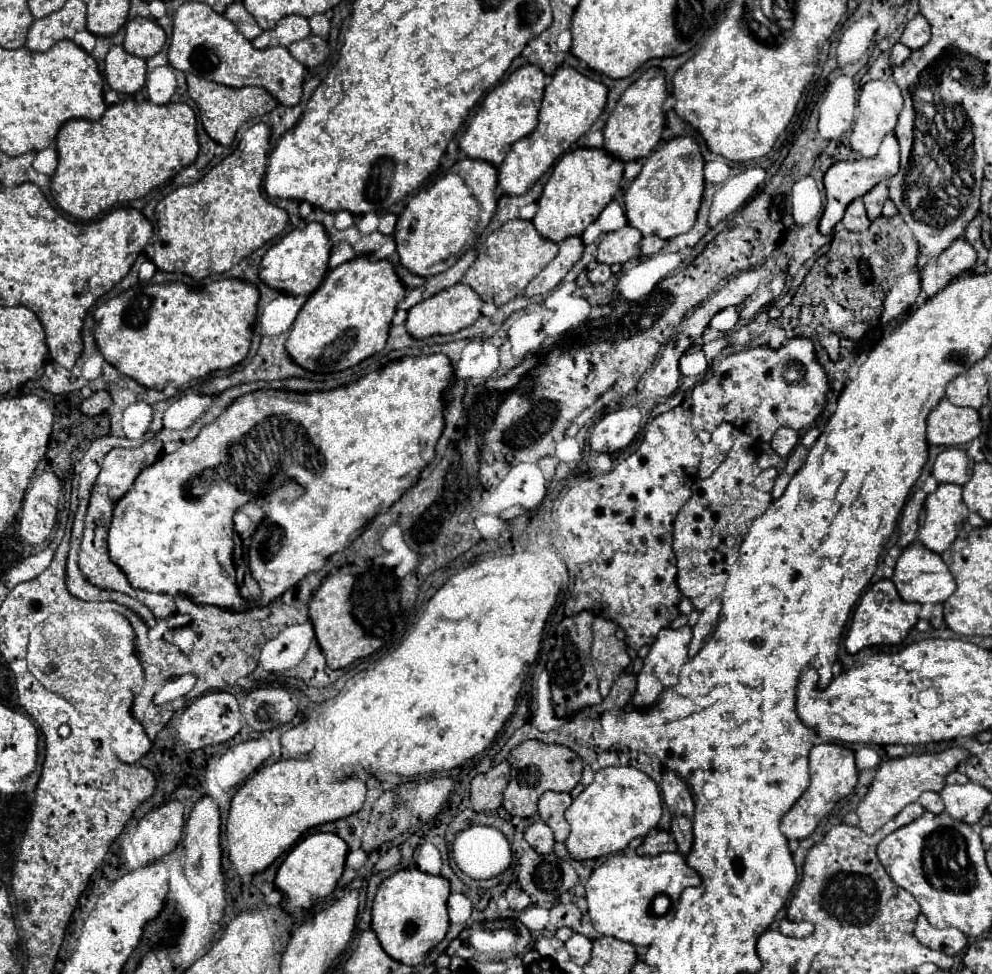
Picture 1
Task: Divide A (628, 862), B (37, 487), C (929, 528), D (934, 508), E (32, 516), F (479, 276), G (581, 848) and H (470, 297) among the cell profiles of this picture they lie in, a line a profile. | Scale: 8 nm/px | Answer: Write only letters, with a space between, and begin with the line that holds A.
A
B E
C D
F
G
H

